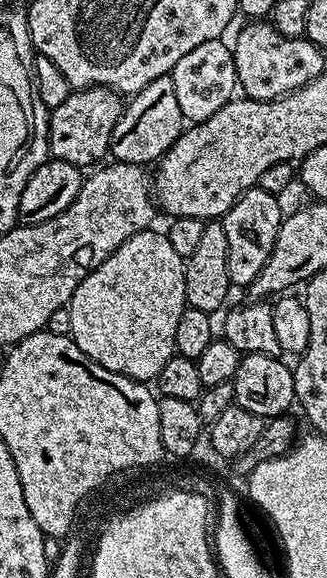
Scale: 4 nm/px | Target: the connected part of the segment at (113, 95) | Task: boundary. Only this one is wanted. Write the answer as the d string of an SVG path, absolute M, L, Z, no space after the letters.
M91 86L88 90L72 89L65 104L57 104L57 108L50 111L50 157L60 158L80 168L94 167L100 160L106 159L111 149L113 128L117 128L124 105L119 91L110 90L107 86Z

